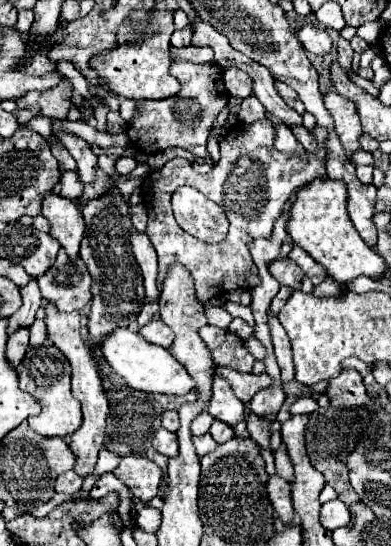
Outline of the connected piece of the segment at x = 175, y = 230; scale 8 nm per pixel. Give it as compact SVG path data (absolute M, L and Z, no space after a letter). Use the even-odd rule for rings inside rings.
M267 120L255 122L255 124L237 122L235 126L231 126L227 130L225 138L221 140L221 160L213 166L213 170L209 174L197 174L185 158L173 158L161 170L155 170L151 174L149 184L153 186L153 198L151 205L149 205L149 196L145 199L148 213L145 232L153 244L153 248L157 250L159 284L165 280L167 268L171 268L173 264L181 264L191 272L191 276L195 280L197 300L205 304L211 298L227 294L229 290L239 290L239 288L249 290L259 282L257 268L251 262L247 244L253 238L269 238L271 230L273 230L273 222L283 212L285 200L289 200L291 194L297 188L301 188L305 182L325 174L325 150L323 150L325 132L323 130L315 130L315 136L319 140L319 154L317 156L309 154L307 160L297 158L297 156L289 158L289 156L277 152L273 148L273 136L275 136L273 124L269 124ZM185 184L197 188L209 200L213 200L215 204L225 208L227 220L231 224L225 240L221 240L217 244L200 241L178 226L173 212L168 213L170 206L168 211L159 210L155 198L161 204L161 198L165 198L165 200L171 198L175 188L185 186Z

